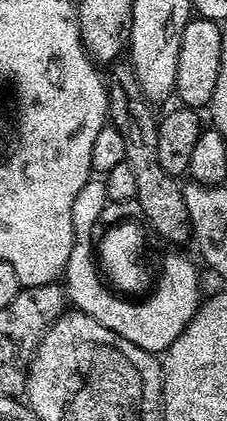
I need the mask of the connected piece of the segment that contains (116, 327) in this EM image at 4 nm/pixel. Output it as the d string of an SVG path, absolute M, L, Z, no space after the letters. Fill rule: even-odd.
M82 238L75 239L72 254L68 254L66 263L64 291L69 303L74 305L77 311L96 318L96 322L100 322L100 326L108 326L108 330L128 338L128 342L132 342L144 350L155 354L165 353L166 348L172 346L172 342L176 342L176 338L180 338L184 326L188 326L188 322L194 317L194 311L198 309L200 303L200 295L198 296L199 265L197 263L194 265L182 253L182 250L167 251L165 256L170 260L170 265L166 268L166 280L162 280L162 288L152 288L149 295L142 298L147 298L147 300L133 304L130 301L133 299L115 294L104 283L103 277L96 267L95 245L89 244Z

